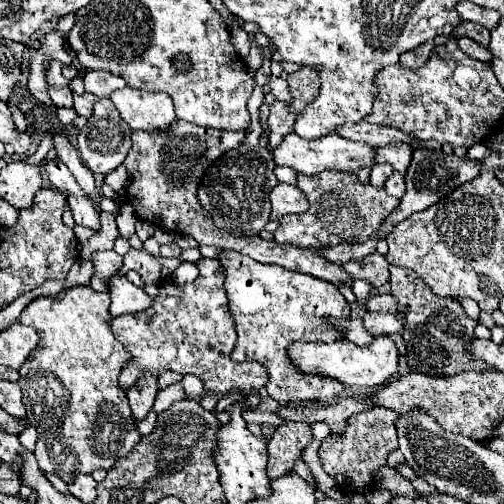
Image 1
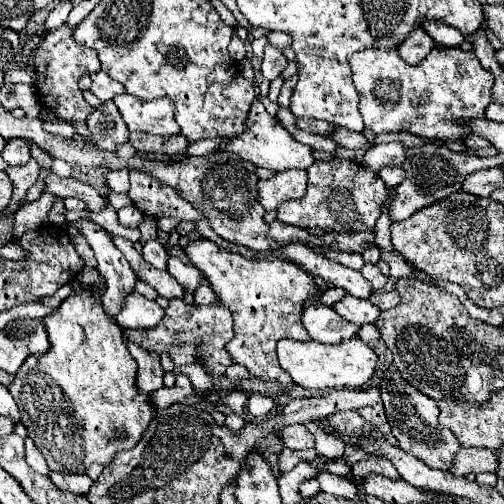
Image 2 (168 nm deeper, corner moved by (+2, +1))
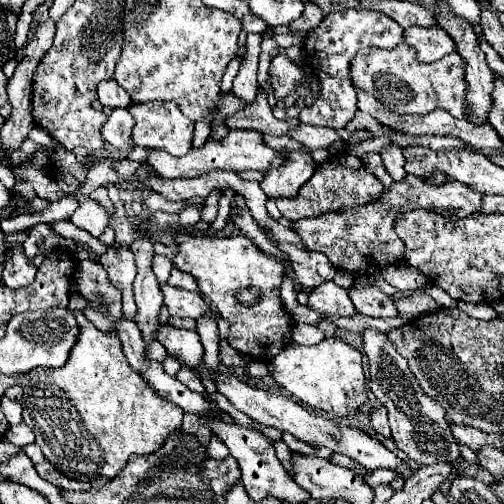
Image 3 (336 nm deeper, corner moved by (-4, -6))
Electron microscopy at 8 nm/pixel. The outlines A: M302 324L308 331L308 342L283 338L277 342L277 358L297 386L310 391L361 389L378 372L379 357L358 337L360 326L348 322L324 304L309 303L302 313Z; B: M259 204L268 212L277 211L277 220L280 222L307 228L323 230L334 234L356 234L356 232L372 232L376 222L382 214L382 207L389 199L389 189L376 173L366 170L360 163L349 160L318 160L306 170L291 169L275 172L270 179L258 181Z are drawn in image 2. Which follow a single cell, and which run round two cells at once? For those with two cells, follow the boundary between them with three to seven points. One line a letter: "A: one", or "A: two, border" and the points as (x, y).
A: two, border (357, 337), (354, 336), (338, 343), (323, 343), (310, 339)
B: two, border (307, 171), (305, 193), (297, 199), (287, 199), (282, 202), (276, 208), (277, 210)

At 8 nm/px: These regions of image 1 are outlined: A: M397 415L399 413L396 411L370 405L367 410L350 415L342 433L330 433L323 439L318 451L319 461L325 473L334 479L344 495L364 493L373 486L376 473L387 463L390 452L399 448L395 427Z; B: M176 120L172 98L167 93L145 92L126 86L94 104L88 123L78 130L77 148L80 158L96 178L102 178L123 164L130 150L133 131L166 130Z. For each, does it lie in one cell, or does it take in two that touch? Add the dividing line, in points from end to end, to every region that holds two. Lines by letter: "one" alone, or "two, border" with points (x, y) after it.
A: one
B: two, border (109, 97), (119, 116), (133, 130)

